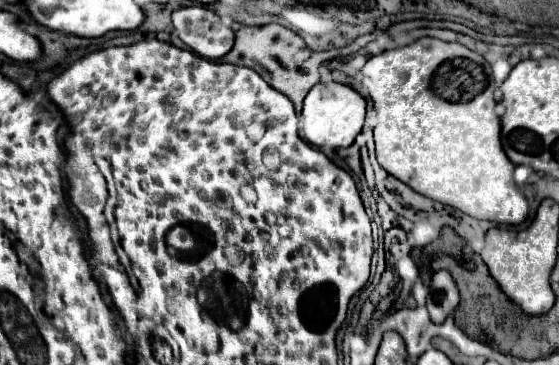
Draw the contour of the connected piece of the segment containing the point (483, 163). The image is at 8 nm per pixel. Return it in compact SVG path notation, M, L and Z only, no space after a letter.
M420 38L414 44L408 44L408 46L402 46L402 48L394 48L394 50L386 50L386 52L382 52L378 56L368 58L368 62L362 68L362 74L364 74L362 84L368 90L368 96L372 98L374 108L376 108L374 142L376 142L376 160L380 162L382 168L386 168L390 174L394 174L394 178L406 182L408 186L412 186L420 194L426 194L428 198L438 200L442 204L454 206L454 208L458 208L464 214L470 214L474 218L492 220L492 222L510 224L510 226L522 224L526 220L526 216L528 216L528 202L526 202L524 194L516 188L516 184L512 180L514 164L506 158L506 154L502 150L502 144L500 144L500 118L494 112L494 106L496 106L496 102L494 102L496 82L492 78L490 64L480 54L468 50L466 46L462 46L458 42L444 42L444 40L438 40L438 38Z

